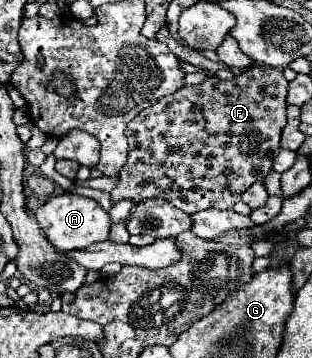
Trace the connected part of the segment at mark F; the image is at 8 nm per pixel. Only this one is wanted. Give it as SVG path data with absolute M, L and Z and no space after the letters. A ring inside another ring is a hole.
M253 64L243 76L235 76L229 82L209 76L199 86L183 86L179 92L157 100L151 108L139 112L125 128L129 158L119 172L119 184L111 192L111 202L117 204L123 198L131 198L139 204L147 198L163 198L187 214L215 206L221 210L233 208L251 184L263 182L271 172L271 164L279 152L281 130L287 122L285 96L285 76L277 68Z

